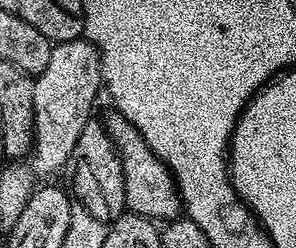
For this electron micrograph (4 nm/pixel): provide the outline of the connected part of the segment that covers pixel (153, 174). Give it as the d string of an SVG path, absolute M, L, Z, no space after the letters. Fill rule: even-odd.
M109 112L105 118L102 118L102 125L112 137L118 156L122 160L125 207L131 213L139 214L141 218L171 220L181 217L180 192L176 188L176 180L172 176L172 171L146 144L146 140L142 140L138 128L134 128L130 120L126 120L121 114L115 112Z

